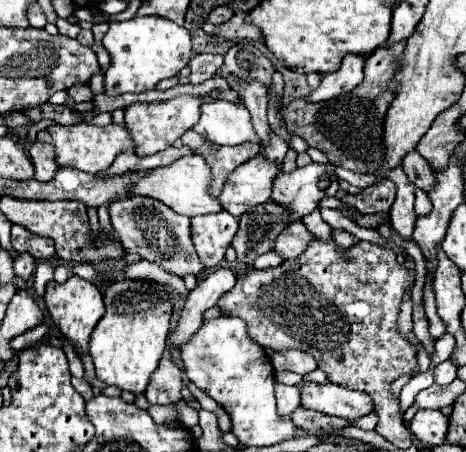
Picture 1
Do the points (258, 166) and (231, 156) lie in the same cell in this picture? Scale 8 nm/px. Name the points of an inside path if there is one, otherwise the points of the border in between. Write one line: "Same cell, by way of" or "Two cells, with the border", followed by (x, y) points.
Two cells, with the border (218, 197), (223, 190), (225, 179), (238, 166), (244, 165), (248, 160), (262, 152)

